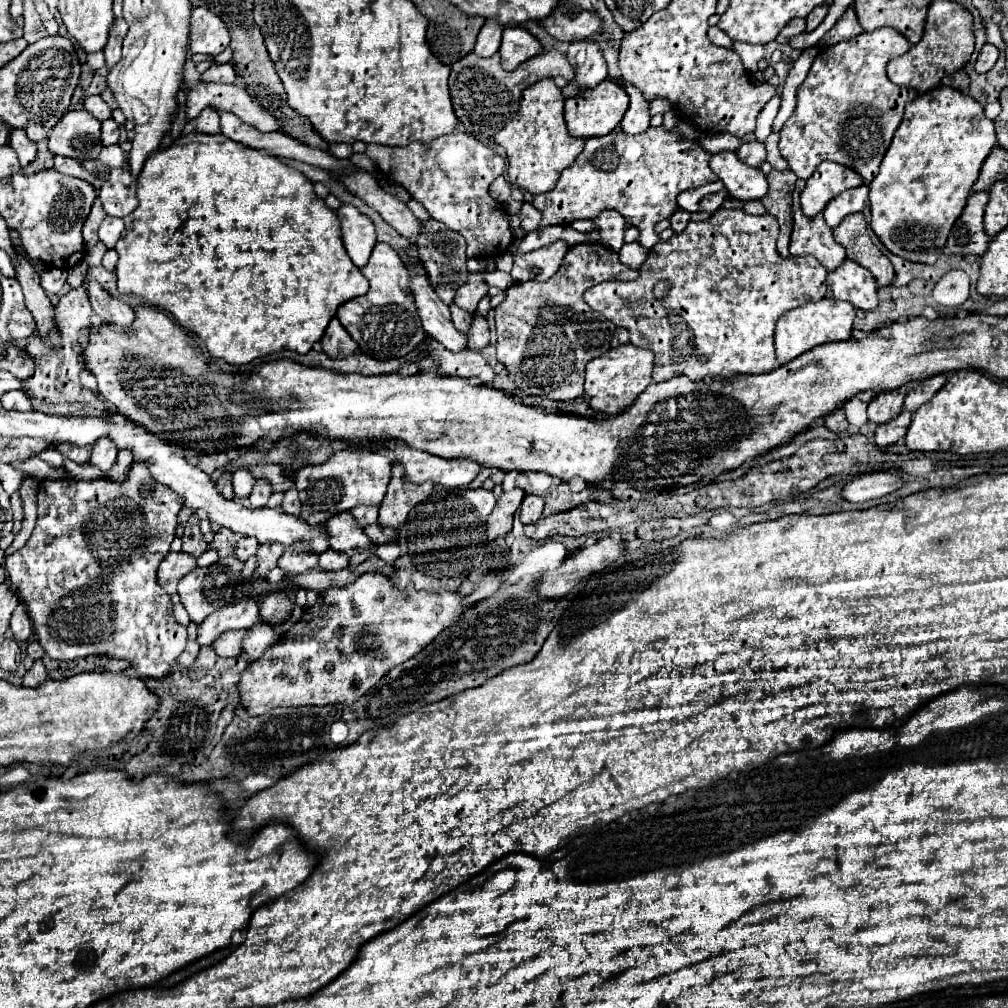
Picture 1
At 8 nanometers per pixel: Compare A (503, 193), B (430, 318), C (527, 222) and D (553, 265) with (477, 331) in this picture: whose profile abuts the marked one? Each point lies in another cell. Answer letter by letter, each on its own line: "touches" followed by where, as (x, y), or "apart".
A: apart
B: touches (466, 341)
C: apart
D: apart

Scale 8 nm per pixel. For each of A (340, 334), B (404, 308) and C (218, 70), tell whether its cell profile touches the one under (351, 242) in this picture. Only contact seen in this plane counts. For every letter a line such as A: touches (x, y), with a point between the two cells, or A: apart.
A: apart
B: touches (369, 255)
C: apart

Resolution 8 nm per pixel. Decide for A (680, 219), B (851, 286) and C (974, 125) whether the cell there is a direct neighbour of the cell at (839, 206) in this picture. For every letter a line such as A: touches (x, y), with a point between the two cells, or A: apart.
A: apart
B: apart
C: touches (868, 192)

